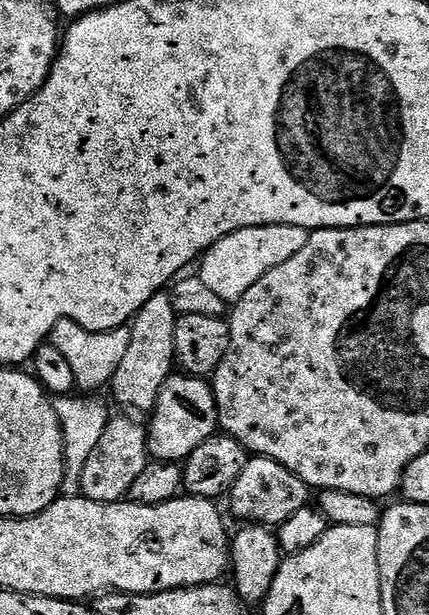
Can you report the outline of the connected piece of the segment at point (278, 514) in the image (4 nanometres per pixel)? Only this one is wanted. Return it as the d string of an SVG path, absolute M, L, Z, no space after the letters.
M252 455L246 469L242 469L238 481L234 481L230 492L232 511L238 518L244 519L248 525L263 525L269 529L279 528L280 524L290 521L298 509L309 506L310 488L302 477L290 473L286 465L274 461L270 457Z

